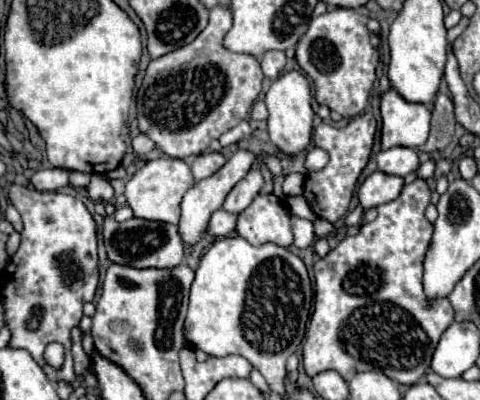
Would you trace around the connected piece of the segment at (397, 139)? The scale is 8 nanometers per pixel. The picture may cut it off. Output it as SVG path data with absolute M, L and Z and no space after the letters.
M389 89L381 97L381 149L411 147L417 149L427 141L431 113L425 105L411 105L399 93Z

